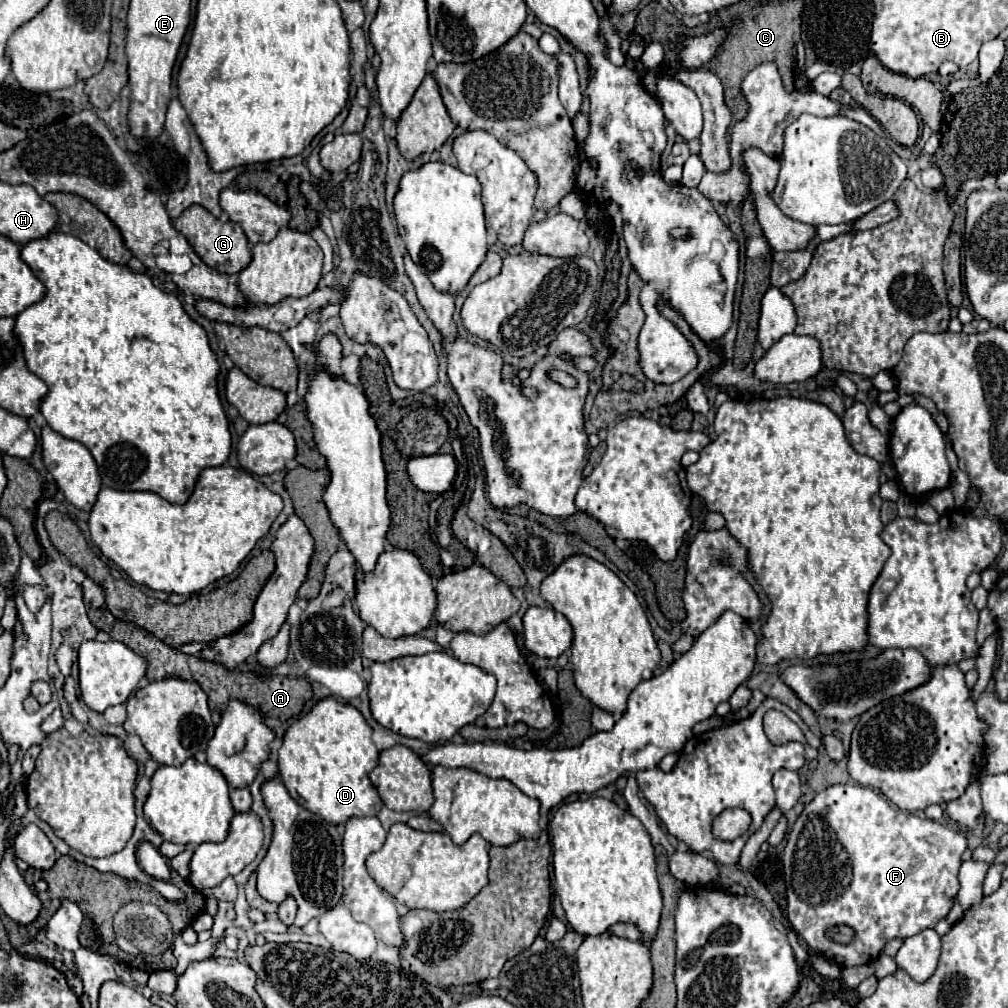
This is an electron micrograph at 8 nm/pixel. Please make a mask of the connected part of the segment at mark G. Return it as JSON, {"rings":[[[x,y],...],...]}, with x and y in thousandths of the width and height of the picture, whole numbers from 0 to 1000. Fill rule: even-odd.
{"rings":[[[190,203],[190,205],[183,207],[181,213],[173,219],[173,227],[185,235],[185,239],[192,245],[192,249],[204,263],[208,263],[210,267],[214,267],[218,271],[236,273],[238,269],[242,269],[246,265],[246,261],[250,257],[246,237],[244,237],[240,225],[230,219],[214,217],[210,211],[206,211],[198,203]]]}

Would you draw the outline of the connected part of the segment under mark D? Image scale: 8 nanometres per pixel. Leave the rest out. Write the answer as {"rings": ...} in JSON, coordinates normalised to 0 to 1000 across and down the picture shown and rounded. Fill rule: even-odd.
{"rings":[[[325,691],[312,699],[312,703],[292,715],[284,729],[282,737],[276,745],[276,761],[278,761],[278,773],[284,779],[290,793],[294,793],[302,803],[315,807],[321,814],[329,818],[343,816],[347,811],[367,811],[375,809],[379,803],[379,793],[371,779],[365,773],[365,767],[375,759],[377,745],[369,737],[369,723],[359,711],[359,707],[347,699],[337,699],[331,691]]]}

